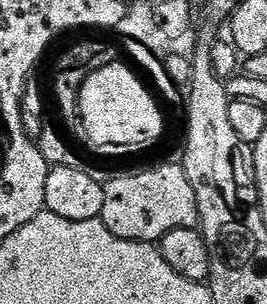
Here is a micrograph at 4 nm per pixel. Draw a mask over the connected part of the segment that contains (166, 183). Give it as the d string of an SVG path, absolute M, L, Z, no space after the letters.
M182 164L155 165L140 173L119 173L103 182L105 203L101 207L103 225L122 241L157 243L169 231L193 229L199 225L197 195L189 184Z

